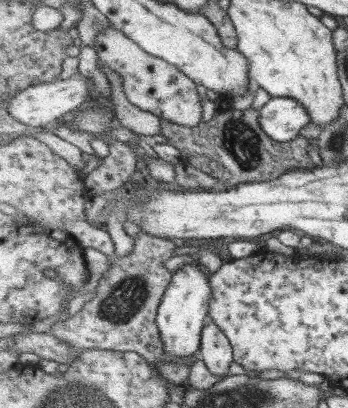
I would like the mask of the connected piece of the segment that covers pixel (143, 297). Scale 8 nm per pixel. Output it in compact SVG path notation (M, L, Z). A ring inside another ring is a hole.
M139 232L136 243L135 251L130 255L111 256L111 265L96 287L96 296L74 317L54 323L49 332L76 348L140 353L152 370L158 371L158 361L168 361L169 357L160 337L157 315L159 304L174 279L174 271L166 269L164 262L174 255L178 241Z

